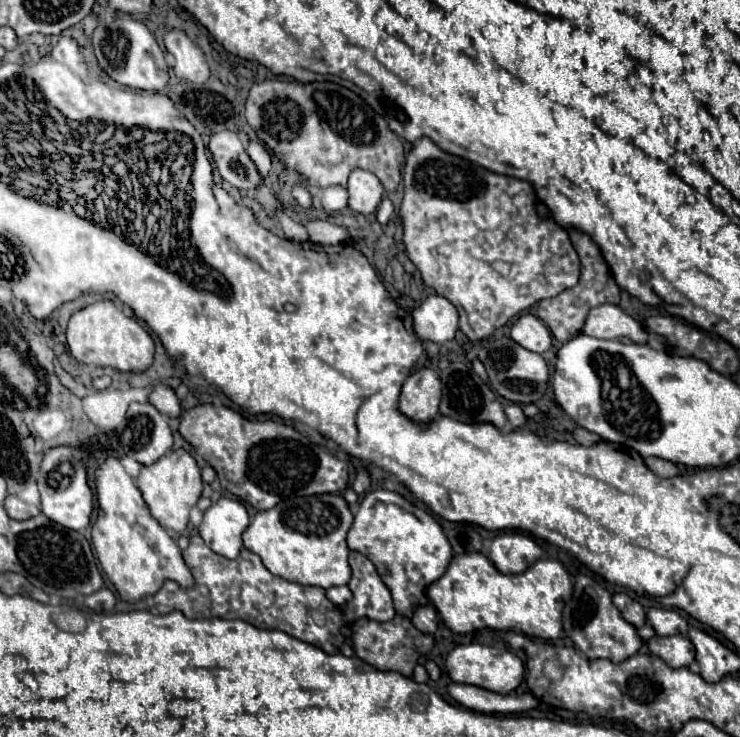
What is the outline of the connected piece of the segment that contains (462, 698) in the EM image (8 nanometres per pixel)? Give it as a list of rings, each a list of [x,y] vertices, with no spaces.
[[[456,682],[448,684],[448,694],[460,706],[474,712],[484,712],[484,714],[516,714],[516,712],[536,708],[540,704],[538,698],[534,698],[532,694],[502,696],[486,688],[478,688],[472,684],[456,684]]]

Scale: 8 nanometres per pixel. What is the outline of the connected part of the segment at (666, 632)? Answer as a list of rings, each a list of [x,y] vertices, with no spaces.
[[[650,608],[648,620],[658,636],[674,636],[674,634],[688,636],[688,622],[674,610]]]

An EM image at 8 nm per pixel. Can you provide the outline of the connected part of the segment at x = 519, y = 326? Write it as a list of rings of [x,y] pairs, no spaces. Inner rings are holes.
[[[524,314],[518,318],[516,326],[510,330],[510,338],[518,342],[522,348],[542,354],[552,346],[552,336],[550,330],[544,326],[542,320],[538,320],[532,314]]]

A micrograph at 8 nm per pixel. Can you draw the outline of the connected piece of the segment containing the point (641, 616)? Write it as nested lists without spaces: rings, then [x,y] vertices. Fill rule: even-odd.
[[[624,592],[614,594],[614,604],[622,612],[622,618],[628,620],[630,624],[634,624],[636,628],[642,628],[646,624],[646,612],[644,612],[644,608],[636,600],[632,600],[630,596],[626,596]]]

